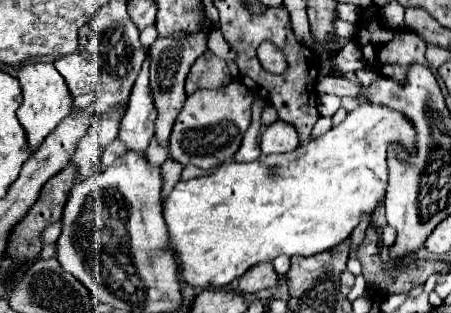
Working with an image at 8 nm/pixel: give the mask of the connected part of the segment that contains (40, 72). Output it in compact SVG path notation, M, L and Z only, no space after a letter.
M27 64L19 70L19 82L23 88L23 104L17 110L17 118L25 128L27 142L31 150L37 150L45 140L45 130L53 130L53 120L61 120L73 108L73 96L63 80L63 76L55 70L53 64Z

